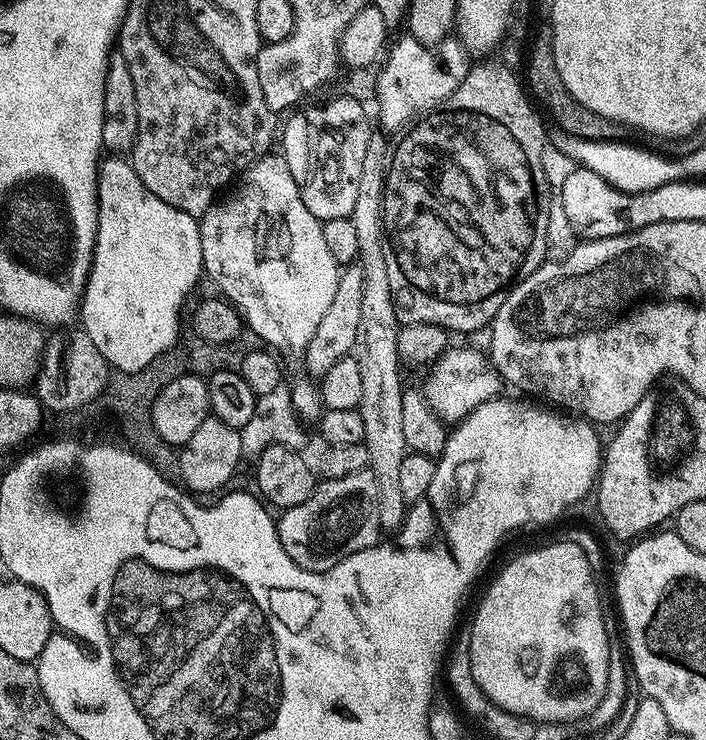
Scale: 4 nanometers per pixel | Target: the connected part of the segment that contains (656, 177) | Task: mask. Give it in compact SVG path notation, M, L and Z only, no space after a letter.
M565 135L565 147L568 147L569 155L585 168L594 170L602 179L609 181L618 189L626 193L648 192L657 189L658 186L669 184L674 180L680 180L680 168L676 168L676 158L654 154L644 148L638 148L628 144L629 141L591 140L581 136Z

